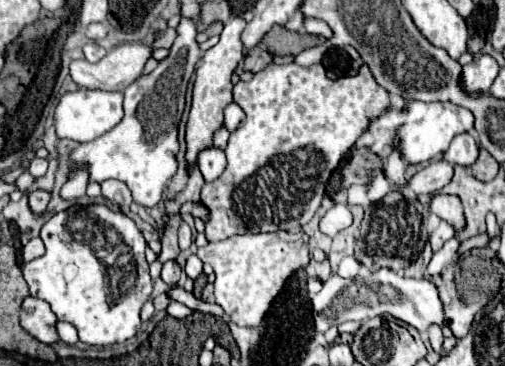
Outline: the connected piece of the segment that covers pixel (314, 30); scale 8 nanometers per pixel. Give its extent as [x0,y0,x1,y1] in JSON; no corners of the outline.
[303,18,331,38]

